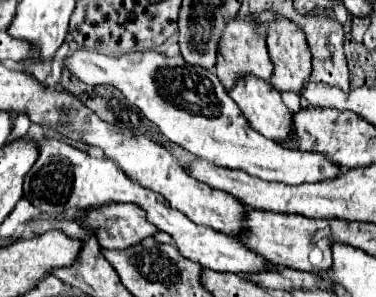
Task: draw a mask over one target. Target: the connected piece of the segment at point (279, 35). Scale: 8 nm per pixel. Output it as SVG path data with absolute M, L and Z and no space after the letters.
M272 18L270 26L268 26L266 42L268 42L268 52L270 52L270 58L274 64L270 84L274 88L278 88L280 92L290 90L290 92L300 94L304 82L310 78L310 48L308 48L304 32L288 18Z

